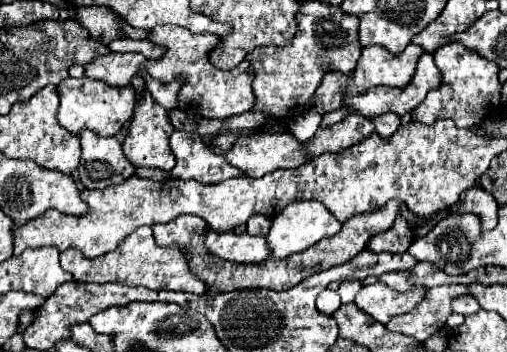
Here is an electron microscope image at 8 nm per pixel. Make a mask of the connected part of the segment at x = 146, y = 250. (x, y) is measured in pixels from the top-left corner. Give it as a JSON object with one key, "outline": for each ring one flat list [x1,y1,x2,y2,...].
{"outline":[[138,228,136,232,132,232,132,236,120,242,116,250,92,260,88,260,82,252,70,248,60,254,60,264,78,282,96,282,96,284,120,282,128,286,146,286,150,290,184,290,192,294,206,294,208,290,208,286,200,278,196,278,196,274,190,272,188,260,182,254,182,250,164,248,154,242,152,228]]}

